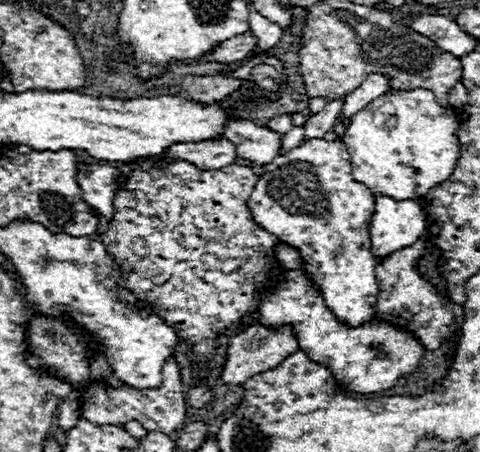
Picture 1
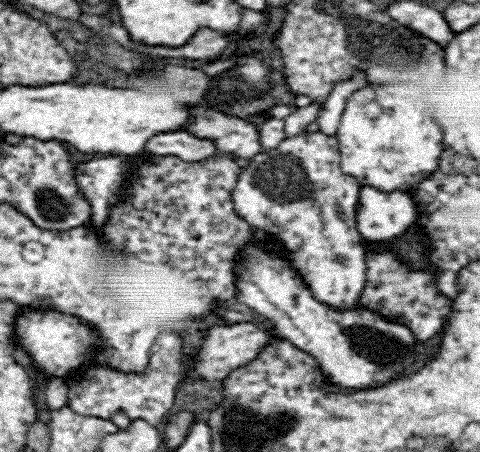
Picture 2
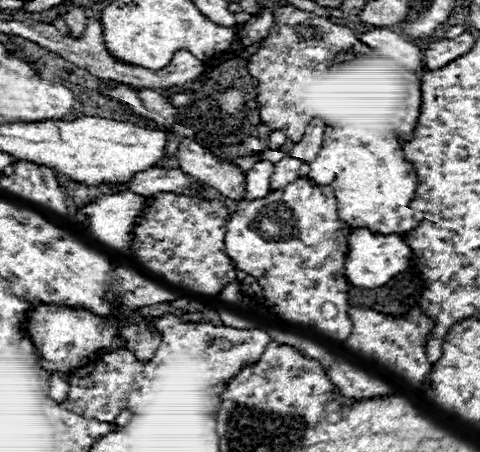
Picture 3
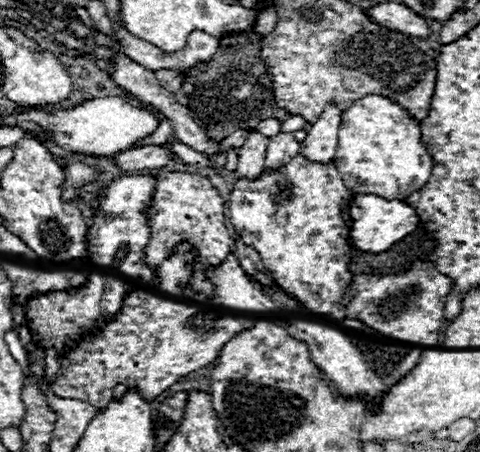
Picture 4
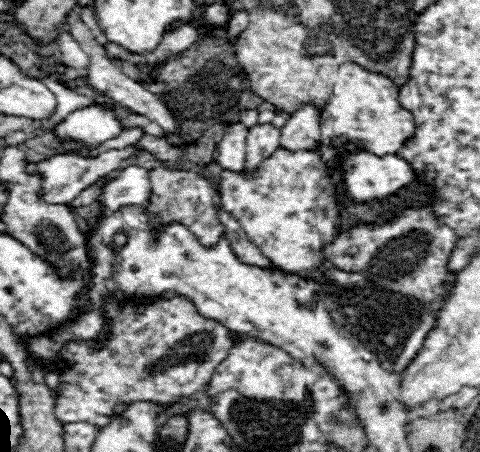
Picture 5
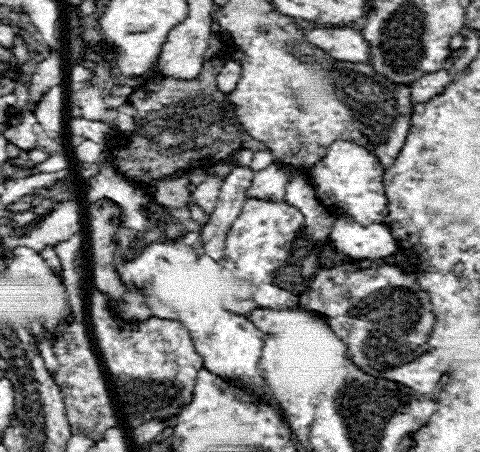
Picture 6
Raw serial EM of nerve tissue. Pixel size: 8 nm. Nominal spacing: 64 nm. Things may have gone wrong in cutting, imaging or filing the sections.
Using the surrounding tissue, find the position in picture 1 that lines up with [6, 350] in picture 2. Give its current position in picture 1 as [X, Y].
[17, 357]

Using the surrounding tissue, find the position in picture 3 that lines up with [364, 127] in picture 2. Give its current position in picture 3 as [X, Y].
[340, 162]

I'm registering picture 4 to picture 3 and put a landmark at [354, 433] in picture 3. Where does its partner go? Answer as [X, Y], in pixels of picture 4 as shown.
[349, 416]

